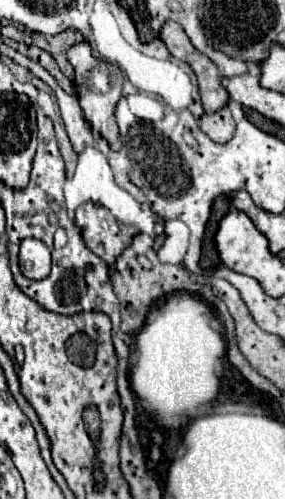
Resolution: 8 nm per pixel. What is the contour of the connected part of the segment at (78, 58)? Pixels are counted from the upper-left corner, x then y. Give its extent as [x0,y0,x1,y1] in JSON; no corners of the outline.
[68,41,122,151]

